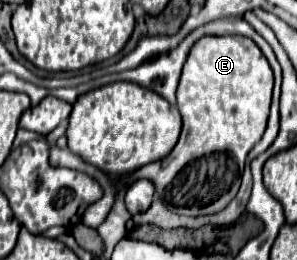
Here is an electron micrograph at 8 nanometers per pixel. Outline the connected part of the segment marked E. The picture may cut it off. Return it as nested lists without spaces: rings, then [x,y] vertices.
[[[203,36],[193,44],[187,56],[176,91],[176,105],[183,116],[181,138],[169,156],[135,170],[135,180],[151,180],[155,184],[155,190],[161,194],[165,206],[175,214],[201,216],[223,210],[237,196],[247,154],[265,132],[271,90],[273,70],[253,40],[245,36]]]

